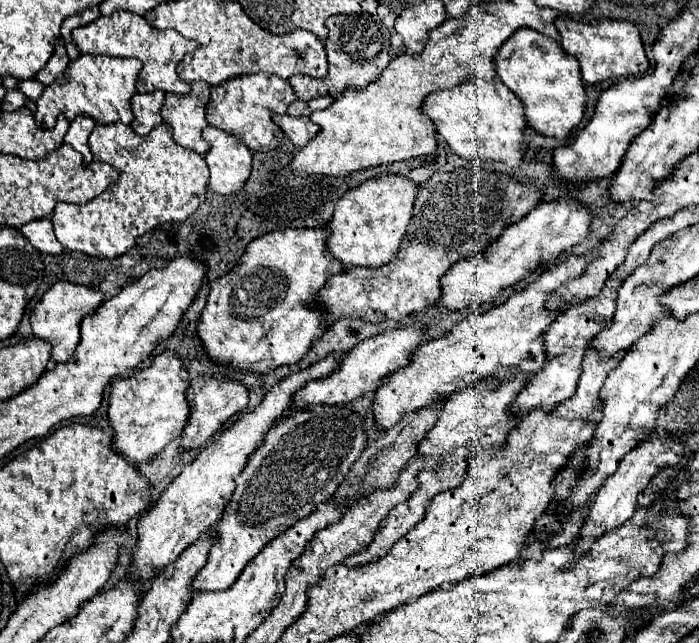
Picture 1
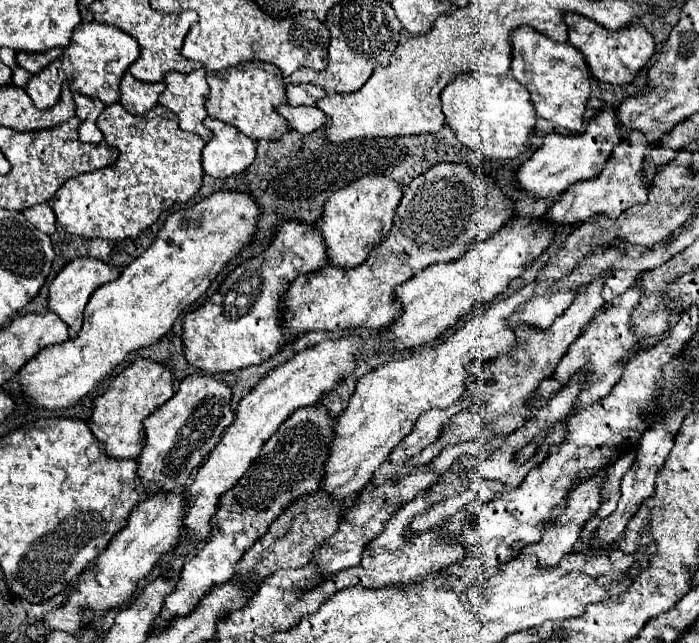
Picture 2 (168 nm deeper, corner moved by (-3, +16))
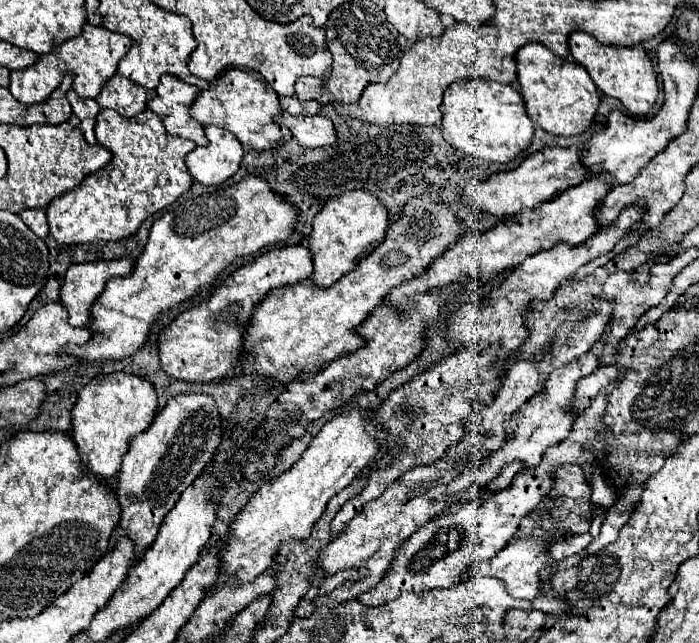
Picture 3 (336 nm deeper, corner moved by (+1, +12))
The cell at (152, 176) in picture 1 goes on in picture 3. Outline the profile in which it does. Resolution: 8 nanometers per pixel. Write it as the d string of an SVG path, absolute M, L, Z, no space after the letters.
M101 110L95 136L101 146L111 150L113 160L107 168L89 174L79 188L49 204L47 222L59 244L89 244L133 236L145 218L171 206L191 186L185 156L195 144L187 138L167 134L151 110L133 118L123 118L115 110Z

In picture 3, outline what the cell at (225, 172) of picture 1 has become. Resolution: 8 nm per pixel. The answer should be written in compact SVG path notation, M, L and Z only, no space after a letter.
M207 126L205 134L209 144L187 154L187 170L201 184L223 184L239 170L245 152L239 140L223 128Z

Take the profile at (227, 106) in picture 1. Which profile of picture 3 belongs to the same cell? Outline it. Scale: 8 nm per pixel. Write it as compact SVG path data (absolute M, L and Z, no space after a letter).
M227 70L219 78L219 84L209 86L209 90L197 96L197 100L191 106L191 116L201 126L219 126L223 130L229 130L245 148L251 150L271 150L293 138L293 134L287 128L275 124L273 118L281 116L279 96L255 70Z

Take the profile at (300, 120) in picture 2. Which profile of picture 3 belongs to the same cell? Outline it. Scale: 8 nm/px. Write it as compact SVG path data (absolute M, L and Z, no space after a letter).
M281 114L279 122L287 126L297 142L307 148L319 148L319 146L331 146L337 142L337 134L333 130L333 122L325 116L291 116Z

